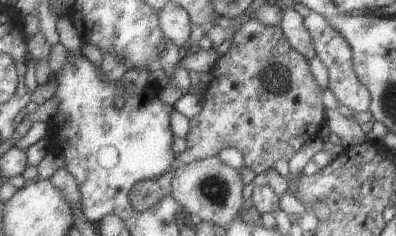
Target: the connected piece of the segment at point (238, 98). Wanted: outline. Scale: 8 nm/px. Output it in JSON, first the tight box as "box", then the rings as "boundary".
{"box":[128,16,325,211],"boundary":[[[255,16],[244,25],[240,25],[232,37],[232,43],[222,57],[214,60],[213,81],[206,85],[202,95],[201,109],[198,115],[189,119],[190,131],[186,133],[186,149],[177,154],[177,161],[164,175],[154,179],[138,181],[128,193],[130,205],[136,211],[144,211],[154,205],[156,199],[171,195],[171,178],[178,164],[217,156],[218,151],[232,147],[244,159],[244,166],[259,175],[274,167],[278,159],[289,160],[307,140],[314,140],[325,121],[325,111],[321,103],[323,90],[311,75],[308,61],[294,51],[284,38],[280,27],[262,24]]]}

